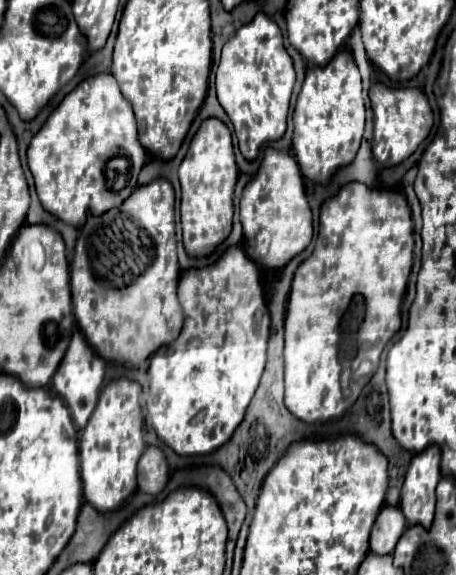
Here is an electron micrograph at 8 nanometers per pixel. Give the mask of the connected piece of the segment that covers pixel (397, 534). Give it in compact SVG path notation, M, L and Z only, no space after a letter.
M384 507L374 523L370 535L370 551L376 555L390 555L406 529L406 519L398 507Z

